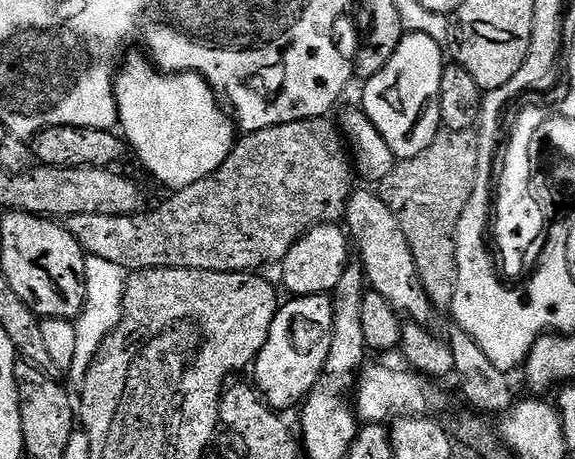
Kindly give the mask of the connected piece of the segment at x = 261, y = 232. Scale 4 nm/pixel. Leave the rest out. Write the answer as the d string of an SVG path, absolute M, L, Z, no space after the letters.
M329 117L296 120L292 124L276 124L276 128L264 128L263 130L247 133L245 136L242 136L246 138L239 137L235 141L234 150L228 156L228 160L224 160L224 164L220 164L220 168L216 168L216 172L204 176L204 180L196 180L196 184L188 184L188 188L173 191L169 195L170 199L159 210L154 210L151 214L143 212L140 214L129 214L128 216L84 216L83 214L80 216L68 216L64 219L66 230L72 232L76 244L80 244L80 248L87 256L99 258L100 260L112 260L112 264L120 264L120 268L124 268L127 272L155 270L161 266L167 266L173 270L184 268L185 270L211 270L212 272L244 274L261 271L261 266L266 266L269 262L274 262L274 264L281 263L286 253L313 226L337 223L345 215L346 205L352 191L355 189L356 174L352 169L352 159L348 153L347 144L339 127L333 121L330 123L330 121Z

